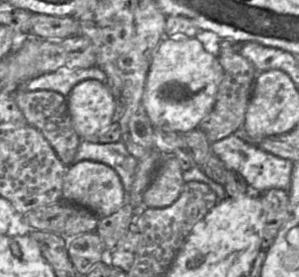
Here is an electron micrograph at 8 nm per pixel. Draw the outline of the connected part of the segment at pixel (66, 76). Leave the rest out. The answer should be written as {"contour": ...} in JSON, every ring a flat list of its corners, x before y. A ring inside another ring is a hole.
{"contour":[[97,66,91,68,61,68,55,72,45,73,30,79,19,89,29,92,38,90,54,91,67,99,75,85,88,79,98,80,105,84,107,76]]}

